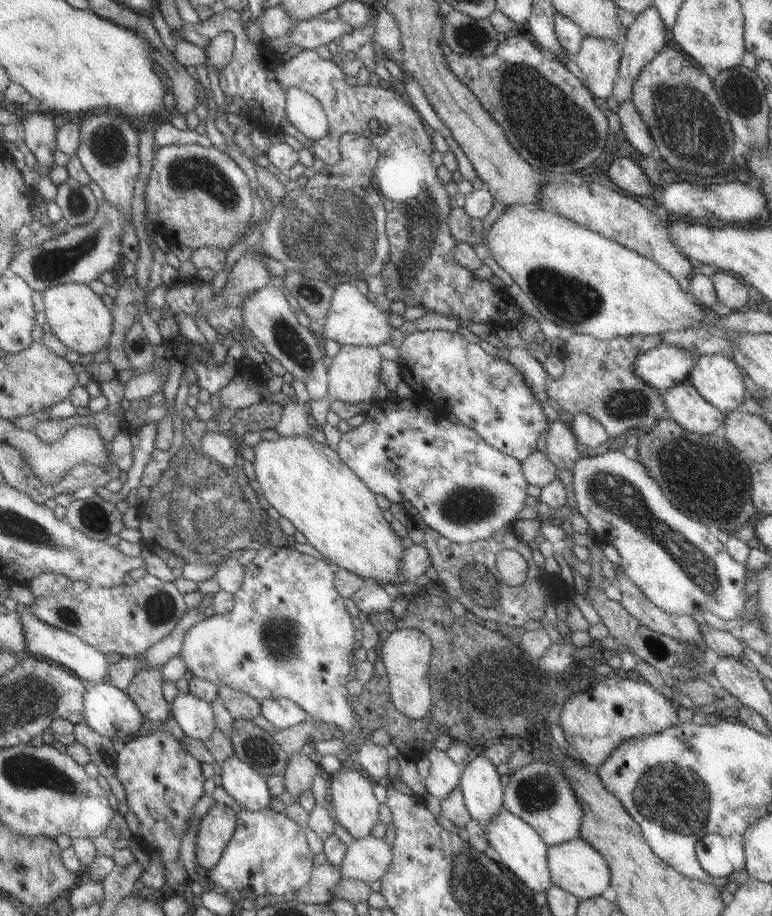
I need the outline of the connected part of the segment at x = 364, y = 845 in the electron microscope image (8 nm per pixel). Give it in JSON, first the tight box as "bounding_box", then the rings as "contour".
{"bounding_box":[339,835,392,883],"contour":[[[369,835],[354,839],[347,847],[339,872],[343,879],[372,883],[381,880],[392,860],[391,845]]]}

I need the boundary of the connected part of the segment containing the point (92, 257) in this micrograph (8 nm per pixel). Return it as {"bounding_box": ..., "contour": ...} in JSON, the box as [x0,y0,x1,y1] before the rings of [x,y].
{"bounding_box":[4,203,124,293],"contour":[[[104,203],[97,209],[94,219],[86,225],[75,227],[65,233],[52,237],[42,244],[26,246],[22,252],[13,256],[4,274],[8,277],[22,278],[32,291],[44,293],[48,288],[65,283],[85,283],[98,279],[100,274],[113,271],[124,261],[121,257],[119,240],[124,222],[121,213],[111,203]]]}

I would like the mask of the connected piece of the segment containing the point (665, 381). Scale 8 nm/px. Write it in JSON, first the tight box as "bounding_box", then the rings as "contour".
{"bounding_box":[635,342,697,392],"contour":[[[662,342],[641,353],[635,361],[635,374],[660,392],[687,381],[697,356],[688,348]]]}

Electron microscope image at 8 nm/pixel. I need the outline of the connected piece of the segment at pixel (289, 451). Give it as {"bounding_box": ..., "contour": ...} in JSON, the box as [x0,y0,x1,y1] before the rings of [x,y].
{"bounding_box":[252,435,406,583],"contour":[[[303,435],[262,440],[252,446],[254,450],[254,476],[260,484],[262,496],[270,507],[287,519],[296,531],[300,531],[308,543],[336,569],[345,569],[357,576],[380,583],[406,581],[399,576],[400,558],[405,552],[402,540],[383,518],[383,511],[376,503],[376,494],[371,492],[340,460],[338,454],[330,448]]]}

